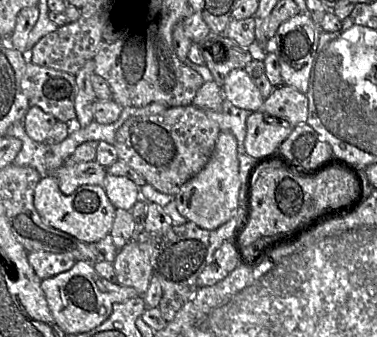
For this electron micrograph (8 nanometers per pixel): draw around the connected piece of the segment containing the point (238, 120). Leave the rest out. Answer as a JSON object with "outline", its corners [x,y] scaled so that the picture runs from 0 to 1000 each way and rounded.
{"outline":[[[594,291],[584,329],[541,326],[549,344],[570,359],[586,389],[615,395],[631,427],[631,454],[645,451],[645,424],[653,404],[653,353],[663,329],[621,315]]]}

